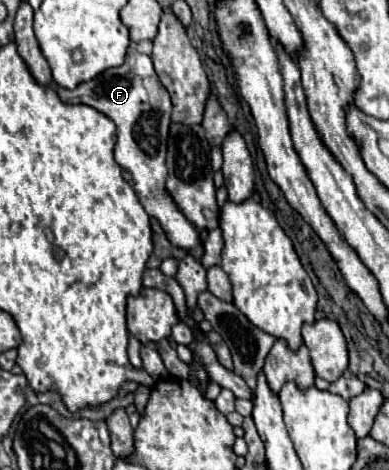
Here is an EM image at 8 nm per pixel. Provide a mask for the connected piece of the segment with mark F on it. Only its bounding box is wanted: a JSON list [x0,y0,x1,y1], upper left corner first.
[57,48,203,260]

